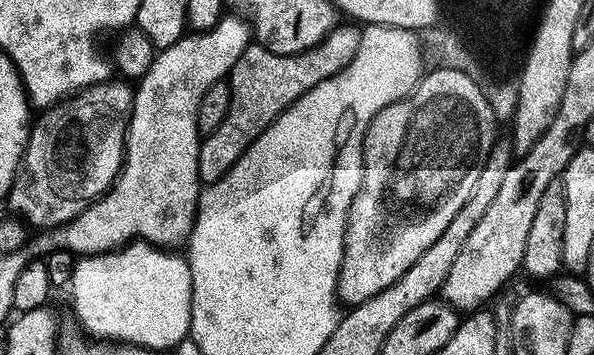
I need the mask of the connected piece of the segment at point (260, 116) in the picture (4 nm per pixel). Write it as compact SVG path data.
M339 23L331 33L324 35L324 39L320 39L320 43L316 43L316 47L312 47L308 51L293 53L292 55L273 53L264 48L263 45L257 43L250 44L240 55L240 59L236 59L236 63L231 67L228 74L230 90L232 91L232 103L228 103L228 115L224 115L224 123L220 123L220 127L216 127L214 133L205 134L205 136L201 138L198 146L199 182L209 183L222 178L236 163L236 159L240 159L240 155L244 155L244 151L248 151L250 144L253 143L293 101L300 99L300 95L304 95L312 87L316 87L316 83L320 83L324 79L328 79L332 75L344 71L344 67L348 67L348 63L352 63L352 59L356 59L356 51L360 51L361 38L362 29L359 28L357 24Z

